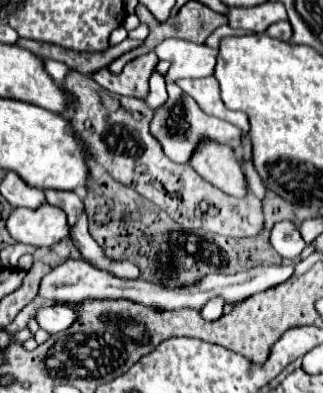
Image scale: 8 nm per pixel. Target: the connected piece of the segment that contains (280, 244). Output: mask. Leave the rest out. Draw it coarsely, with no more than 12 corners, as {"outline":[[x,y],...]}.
{"outline":[[277,222],[271,244],[283,258],[297,258],[307,246],[299,226]]}

